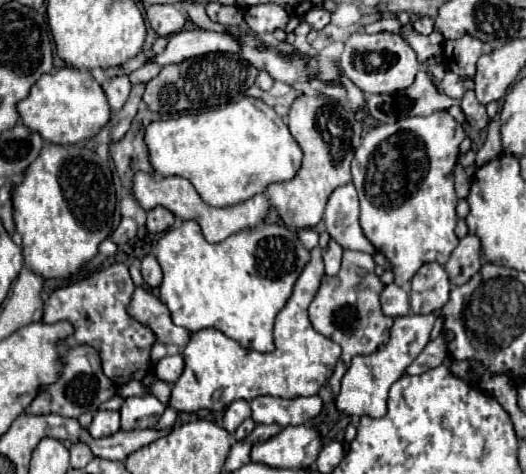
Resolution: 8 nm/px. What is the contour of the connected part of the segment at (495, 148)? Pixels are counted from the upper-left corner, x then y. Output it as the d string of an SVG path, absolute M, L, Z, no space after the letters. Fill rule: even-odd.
M490 120L487 126L487 140L485 140L485 144L477 150L477 160L475 160L477 166L483 166L485 162L489 162L489 160L493 160L495 156L501 154L500 126L501 122L499 120Z

